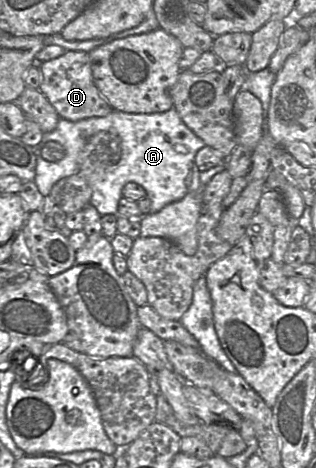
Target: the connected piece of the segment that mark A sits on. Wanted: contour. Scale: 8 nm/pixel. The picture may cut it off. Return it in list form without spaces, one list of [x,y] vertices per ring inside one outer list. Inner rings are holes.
[[[173,107],[162,113],[136,114],[113,110],[105,117],[91,117],[79,121],[60,119],[52,132],[43,133],[41,142],[33,147],[36,155],[34,182],[39,192],[46,197],[60,179],[75,175],[79,171],[78,157],[87,138],[100,131],[116,133],[121,140],[121,157],[116,165],[108,168],[101,181],[92,186],[90,204],[101,216],[118,215],[118,204],[123,187],[134,182],[141,185],[150,199],[148,213],[157,213],[166,205],[182,199],[190,192],[202,189],[200,171],[196,165],[196,153],[206,144],[182,121]],[[48,141],[55,141],[66,149],[65,157],[57,162],[49,162],[42,157],[42,148]]]

